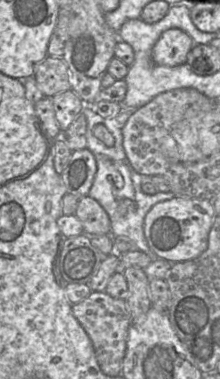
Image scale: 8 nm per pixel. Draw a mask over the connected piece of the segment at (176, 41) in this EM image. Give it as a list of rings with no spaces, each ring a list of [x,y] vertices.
[[[168,29],[162,33],[152,49],[153,61],[157,65],[168,67],[184,64],[194,45],[193,39],[183,30]]]

